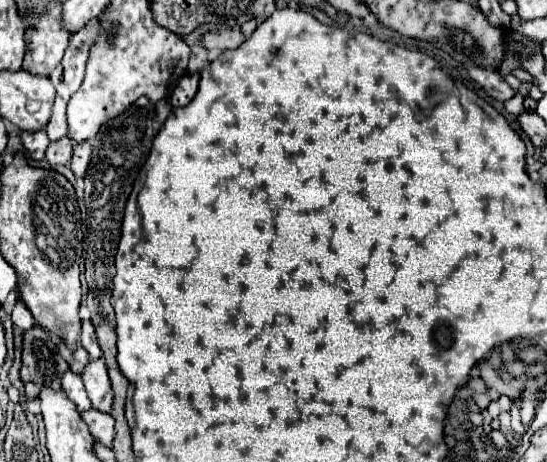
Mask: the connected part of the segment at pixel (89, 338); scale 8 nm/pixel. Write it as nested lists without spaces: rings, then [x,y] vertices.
[[[91,321],[83,323],[83,333],[81,333],[81,345],[87,349],[91,359],[101,359],[101,349],[97,345],[97,337],[95,337],[95,329],[91,325]]]

